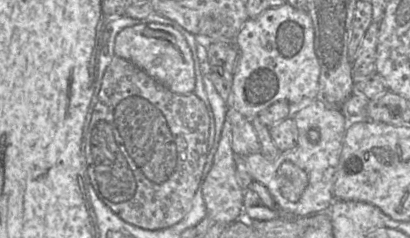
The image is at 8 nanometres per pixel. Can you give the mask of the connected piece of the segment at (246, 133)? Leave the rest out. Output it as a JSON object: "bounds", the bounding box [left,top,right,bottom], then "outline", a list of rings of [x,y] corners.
{"bounds":[226,108,261,156],"outline":[[[228,108],[226,120],[230,121],[230,123],[232,124],[232,149],[235,154],[239,154],[241,156],[248,156],[250,154],[260,152],[261,145],[252,123],[252,120],[256,120],[255,117],[252,119],[246,118],[237,110],[233,108]]]}

